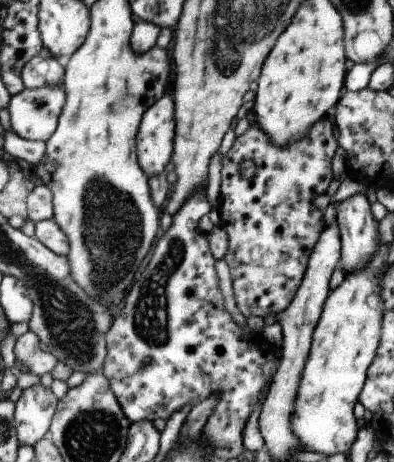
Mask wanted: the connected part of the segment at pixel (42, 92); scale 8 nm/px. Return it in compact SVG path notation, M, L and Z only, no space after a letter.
M63 84L58 87L42 87L39 89L24 89L20 94L11 97L7 110L11 118L13 132L20 138L29 141L46 142L56 130L57 120L64 106L66 93Z

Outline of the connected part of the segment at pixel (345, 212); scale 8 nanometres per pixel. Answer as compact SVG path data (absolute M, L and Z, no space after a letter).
M358 193L343 200L337 210L341 236L340 267L346 274L363 267L378 248L378 223L372 216L366 194Z

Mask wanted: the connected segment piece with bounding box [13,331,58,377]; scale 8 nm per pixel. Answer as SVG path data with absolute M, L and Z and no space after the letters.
M27 331L17 338L13 352L15 358L26 366L26 370L41 377L51 372L58 360L50 352L42 350L40 343L41 340L34 332Z

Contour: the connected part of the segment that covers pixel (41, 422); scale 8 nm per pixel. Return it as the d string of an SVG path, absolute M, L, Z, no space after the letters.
M37 383L22 391L15 403L16 432L20 444L34 446L49 430L59 399L50 387Z

